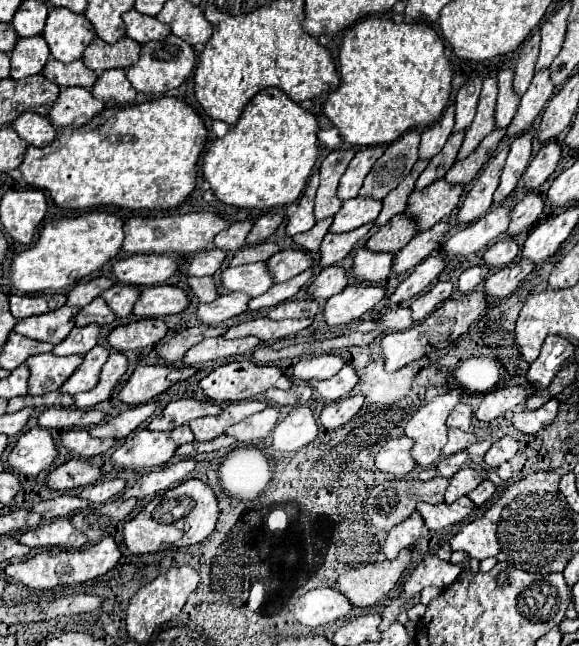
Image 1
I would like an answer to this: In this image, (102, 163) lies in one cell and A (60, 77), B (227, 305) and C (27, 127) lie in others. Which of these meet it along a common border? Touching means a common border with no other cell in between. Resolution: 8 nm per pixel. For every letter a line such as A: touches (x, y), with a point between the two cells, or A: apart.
A: apart
B: apart
C: touches (47, 144)

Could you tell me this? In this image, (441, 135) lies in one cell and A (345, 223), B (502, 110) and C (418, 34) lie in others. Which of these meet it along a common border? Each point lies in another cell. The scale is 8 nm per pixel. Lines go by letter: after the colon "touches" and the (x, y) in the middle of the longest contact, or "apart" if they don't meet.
A: apart
B: apart
C: touches (437, 118)

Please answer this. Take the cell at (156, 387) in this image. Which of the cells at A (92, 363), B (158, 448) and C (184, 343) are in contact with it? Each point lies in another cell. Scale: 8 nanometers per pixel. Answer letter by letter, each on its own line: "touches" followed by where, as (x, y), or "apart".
A: apart
B: apart
C: touches (172, 364)

